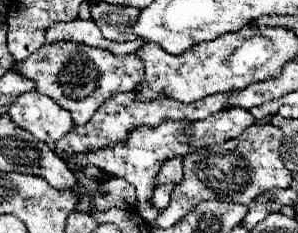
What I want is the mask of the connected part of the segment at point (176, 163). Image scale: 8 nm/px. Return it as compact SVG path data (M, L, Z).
M183 157L169 159L163 163L159 175L155 177L155 185L165 185L165 183L179 183L183 179Z

